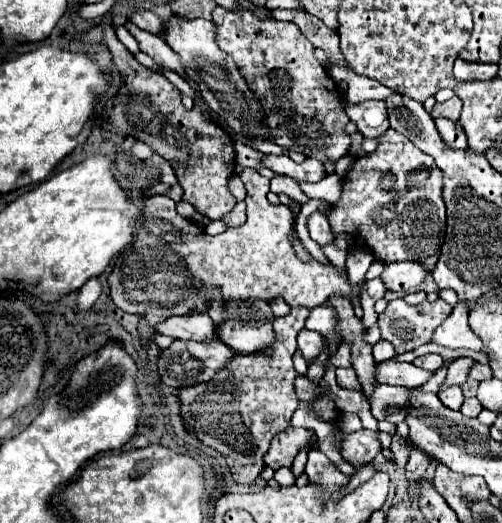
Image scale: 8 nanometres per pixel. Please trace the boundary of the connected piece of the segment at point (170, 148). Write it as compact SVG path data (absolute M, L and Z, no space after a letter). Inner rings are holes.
M107 20L87 32L83 40L105 42L119 72L125 78L125 84L119 88L119 94L115 98L115 108L111 110L107 128L147 142L157 154L167 158L177 174L179 184L185 190L183 200L193 204L201 214L211 220L219 220L227 212L231 212L237 204L237 200L229 192L229 178L235 172L235 152L231 136L211 120L205 120L197 106L193 110L185 110L181 104L181 92L163 74L141 66L133 58L133 54L129 54L127 48L117 40L115 30Z

